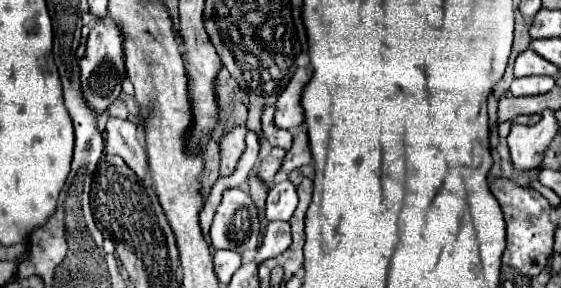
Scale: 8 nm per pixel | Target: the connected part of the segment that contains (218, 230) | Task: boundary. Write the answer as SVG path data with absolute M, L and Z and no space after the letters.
M240 188L224 190L222 202L216 208L210 238L216 248L226 248L242 254L244 250L256 250L260 234L258 210L250 194Z

